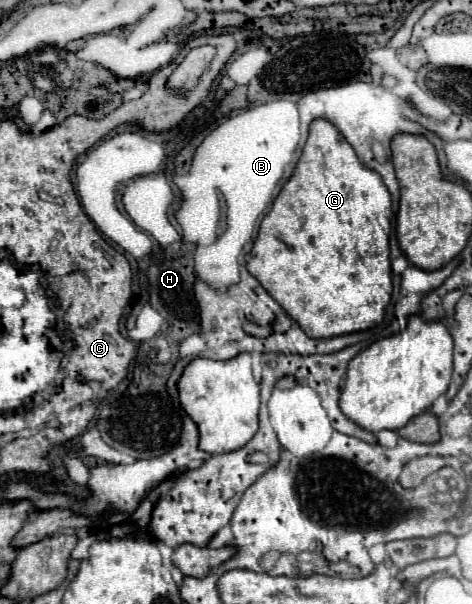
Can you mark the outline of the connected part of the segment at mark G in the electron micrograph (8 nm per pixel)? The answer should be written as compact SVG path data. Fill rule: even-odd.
M316 118L292 178L284 184L270 212L264 216L258 238L246 254L248 272L264 290L310 334L310 338L332 338L376 326L392 294L390 268L390 192L382 176L360 162L354 148L338 134L332 122Z

